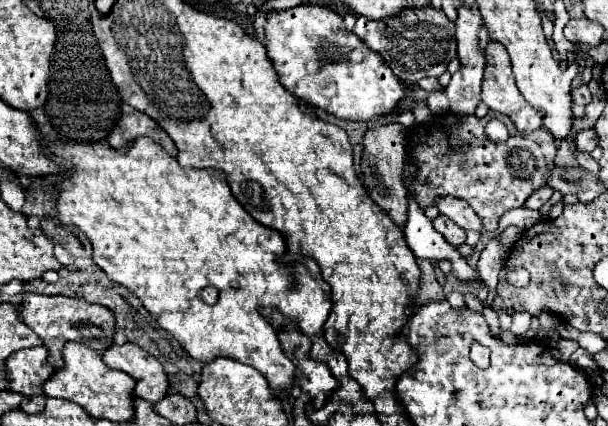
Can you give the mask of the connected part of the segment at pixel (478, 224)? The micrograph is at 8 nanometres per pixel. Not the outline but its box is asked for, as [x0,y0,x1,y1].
[436,197,484,231]

